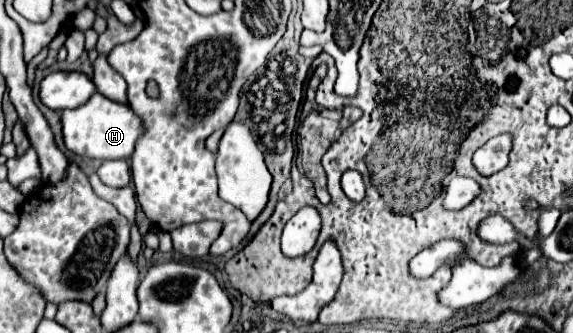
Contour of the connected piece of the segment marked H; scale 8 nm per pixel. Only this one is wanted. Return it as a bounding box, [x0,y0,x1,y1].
[61,93,143,159]

